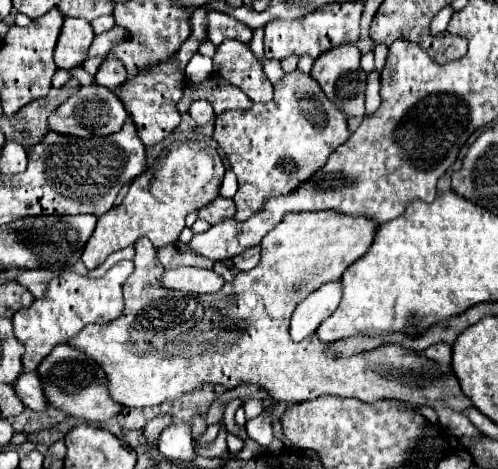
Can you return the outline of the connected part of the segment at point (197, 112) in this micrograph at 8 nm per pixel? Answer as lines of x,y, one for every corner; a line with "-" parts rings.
204,100
192,104
192,108
190,108
190,116
192,116
192,120
196,122
196,126
206,126
206,124
210,124
212,118
214,118
212,104
204,104

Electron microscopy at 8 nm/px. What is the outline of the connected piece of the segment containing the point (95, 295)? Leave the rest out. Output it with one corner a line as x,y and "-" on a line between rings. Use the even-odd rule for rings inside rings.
122,260
112,266
102,278
92,280
74,272
62,272
52,284
48,286
48,296
42,300
34,300
34,304
26,310
16,312
12,318
14,334
24,344
26,354
22,358
24,372
34,372
40,362
52,352
58,344
68,344
78,332
88,324
108,324
116,320
124,310
122,286
132,274
134,264
130,260

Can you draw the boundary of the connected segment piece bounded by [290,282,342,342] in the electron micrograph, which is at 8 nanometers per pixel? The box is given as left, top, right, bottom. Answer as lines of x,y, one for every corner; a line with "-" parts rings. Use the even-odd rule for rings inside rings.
328,282
308,294
292,314
290,338
294,342
302,342
310,334
314,334
316,328
338,308
340,296
340,282

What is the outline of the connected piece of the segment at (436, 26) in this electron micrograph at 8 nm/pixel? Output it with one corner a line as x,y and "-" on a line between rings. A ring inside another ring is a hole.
450,6
442,8
442,10
432,18
432,22
430,22
430,32
432,32
432,36
442,34
442,32
446,30
450,18
452,18
452,8
450,8

